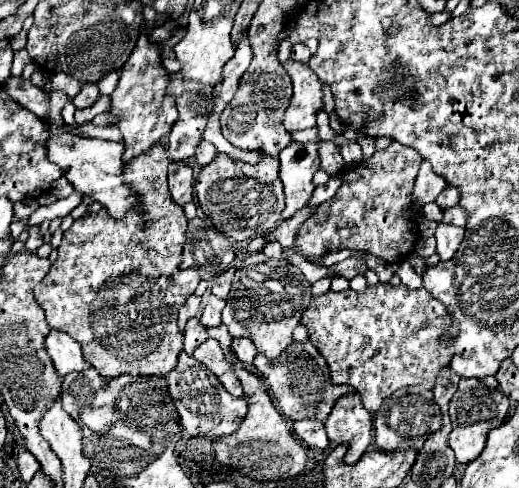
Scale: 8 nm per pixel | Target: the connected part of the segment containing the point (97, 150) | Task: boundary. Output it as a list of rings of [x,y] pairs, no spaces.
[[[58,132],[58,134],[50,136],[48,154],[50,154],[50,162],[66,168],[66,178],[70,180],[74,190],[100,202],[110,212],[112,218],[122,220],[128,210],[132,210],[134,206],[136,208],[140,206],[138,192],[132,190],[130,184],[126,184],[126,180],[122,178],[122,172],[124,172],[124,162],[122,162],[124,144],[122,142],[80,138],[76,134]]]

